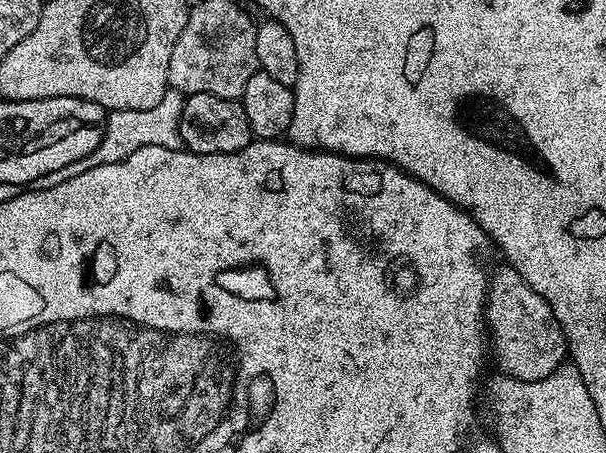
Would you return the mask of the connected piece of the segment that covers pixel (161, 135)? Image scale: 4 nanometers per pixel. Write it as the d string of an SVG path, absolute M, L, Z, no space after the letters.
M167 90L165 97L153 105L153 109L137 109L136 111L112 111L106 116L103 140L91 153L56 172L47 173L37 177L29 185L30 190L53 189L53 185L61 185L61 181L69 181L69 177L77 177L77 173L85 173L85 169L93 169L102 163L116 163L129 153L137 153L137 149L145 149L145 145L161 145L165 149L180 150L183 147L179 122L181 121L181 109L183 108L184 94L182 91Z

